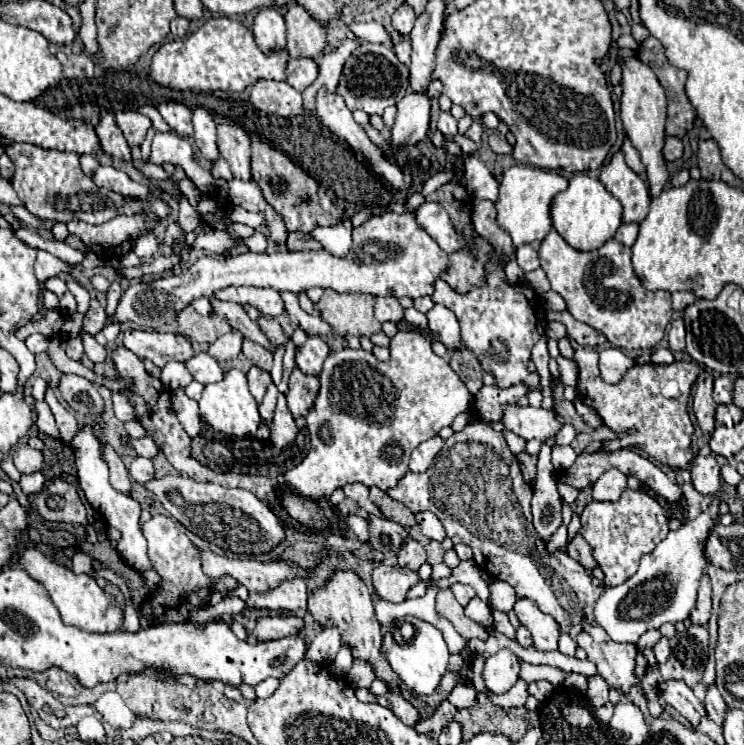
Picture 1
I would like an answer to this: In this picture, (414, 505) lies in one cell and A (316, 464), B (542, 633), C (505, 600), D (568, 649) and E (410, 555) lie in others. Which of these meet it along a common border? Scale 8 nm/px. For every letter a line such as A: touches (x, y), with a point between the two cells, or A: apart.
A: touches (398, 482)
B: touches (541, 611)
C: touches (508, 585)
D: touches (570, 637)
E: apart

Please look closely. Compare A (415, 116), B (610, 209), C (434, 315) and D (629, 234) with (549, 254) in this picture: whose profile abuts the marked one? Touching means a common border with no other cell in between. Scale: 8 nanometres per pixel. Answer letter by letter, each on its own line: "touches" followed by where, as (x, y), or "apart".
A: apart
B: touches (574, 246)
C: apart
D: touches (621, 242)

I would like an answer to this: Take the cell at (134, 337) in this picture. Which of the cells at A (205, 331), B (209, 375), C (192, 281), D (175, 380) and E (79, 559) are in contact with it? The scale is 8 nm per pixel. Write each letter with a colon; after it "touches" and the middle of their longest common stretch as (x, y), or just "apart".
A: touches (188, 339)
B: touches (191, 357)
C: touches (150, 329)
D: touches (172, 361)
E: apart

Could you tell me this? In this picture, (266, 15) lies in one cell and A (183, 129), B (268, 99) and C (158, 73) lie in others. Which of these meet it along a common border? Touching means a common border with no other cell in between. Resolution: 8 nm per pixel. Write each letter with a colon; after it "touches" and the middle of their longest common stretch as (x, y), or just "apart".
A: apart
B: apart
C: touches (261, 49)

